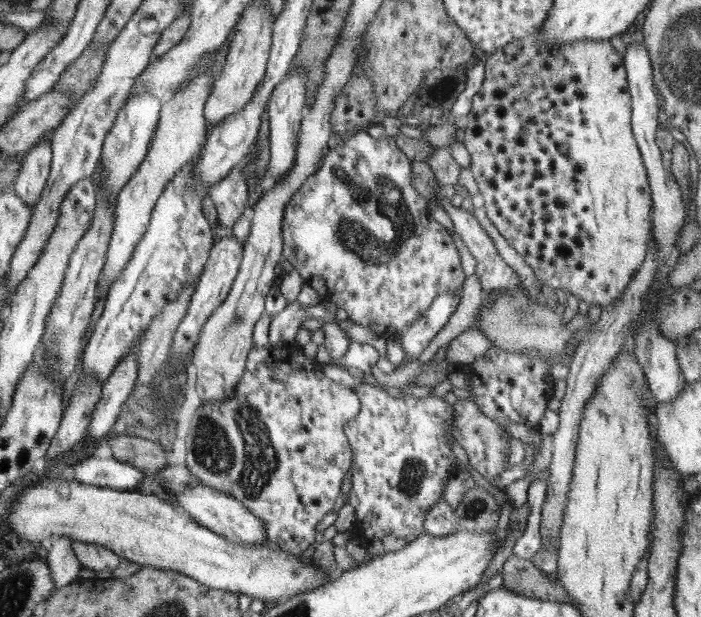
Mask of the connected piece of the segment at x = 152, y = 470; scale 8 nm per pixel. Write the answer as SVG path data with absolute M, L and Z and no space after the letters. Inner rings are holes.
M134 436L107 438L117 460L135 466L145 474L156 474L166 467L166 452L158 443Z

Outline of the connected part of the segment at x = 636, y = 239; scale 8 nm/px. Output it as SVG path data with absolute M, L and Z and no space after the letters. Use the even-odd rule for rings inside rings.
M537 31L534 36L526 36L518 43L510 43L487 58L486 79L464 119L466 128L464 128L463 145L472 159L469 167L483 196L483 208L489 220L508 244L524 257L540 282L561 288L564 292L572 292L578 300L582 298L589 306L595 304L604 310L604 307L622 299L628 281L642 267L651 234L651 190L640 149L630 128L630 94L628 94L630 87L626 82L622 58L612 48L608 39L582 39L576 43L562 43L550 47L546 45L544 39L543 34Z

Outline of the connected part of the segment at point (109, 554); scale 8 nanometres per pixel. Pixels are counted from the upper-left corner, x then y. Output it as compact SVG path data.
M72 542L71 547L80 564L94 571L113 571L120 564L120 556L111 549L100 544L84 544L84 542Z

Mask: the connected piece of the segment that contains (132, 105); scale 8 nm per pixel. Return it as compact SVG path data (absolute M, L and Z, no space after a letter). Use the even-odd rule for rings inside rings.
M144 91L140 95L134 95L132 99L119 111L114 125L108 130L107 138L104 140L102 162L103 174L100 189L110 191L108 203L116 206L118 204L118 194L120 189L126 186L127 182L138 171L147 158L147 152L150 150L155 130L159 126L159 118L162 113L163 102L154 97L152 93Z

